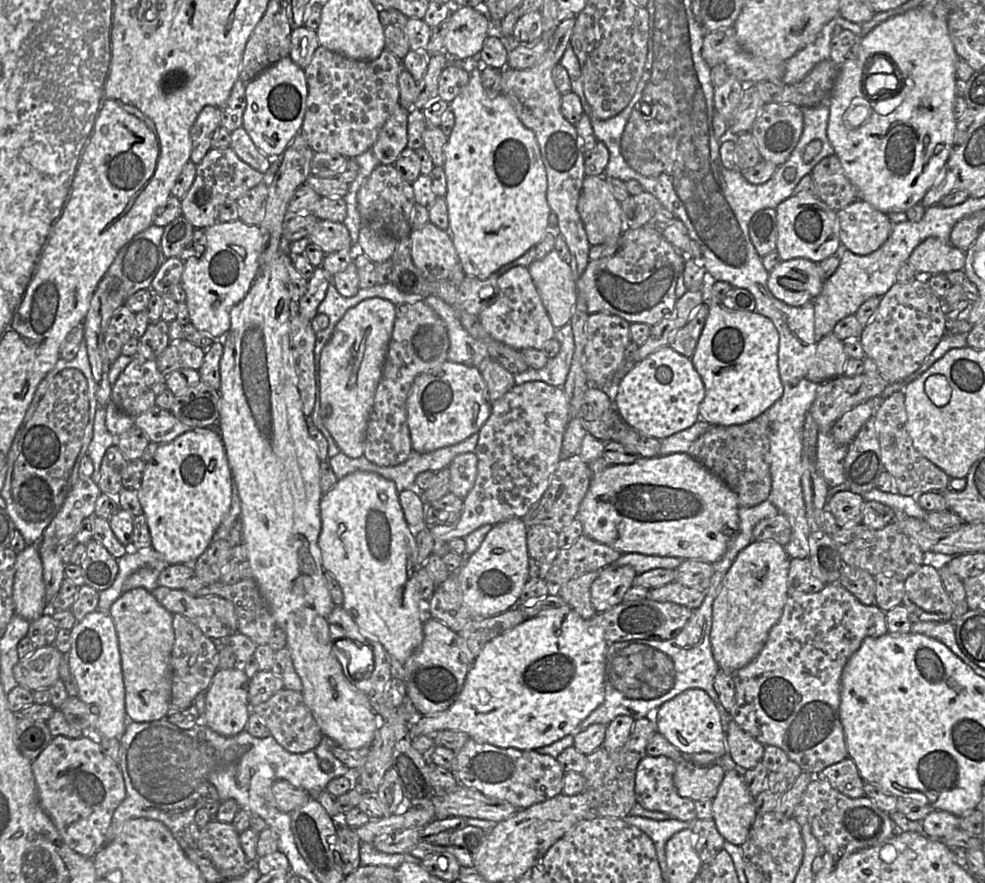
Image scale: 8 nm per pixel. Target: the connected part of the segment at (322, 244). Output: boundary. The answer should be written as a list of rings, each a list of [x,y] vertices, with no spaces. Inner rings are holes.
[[[319,220],[308,238],[312,244],[317,245],[325,254],[351,250],[354,247],[345,224],[329,220]]]

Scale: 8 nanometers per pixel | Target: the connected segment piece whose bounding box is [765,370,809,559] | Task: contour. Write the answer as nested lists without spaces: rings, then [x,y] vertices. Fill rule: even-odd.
[[[779,370],[779,375],[781,382],[783,384],[783,395],[782,397],[776,401],[770,408],[765,411],[765,417],[768,418],[769,424],[771,427],[771,439],[770,439],[770,473],[772,479],[772,486],[771,492],[769,495],[769,500],[776,506],[779,513],[786,516],[788,519],[792,534],[790,541],[784,546],[784,549],[788,556],[793,559],[806,559],[809,556],[809,544],[808,544],[808,521],[806,518],[806,509],[801,485],[801,478],[804,472],[804,465],[803,465],[803,456],[804,456],[804,447],[803,447],[803,430],[804,430],[804,423],[805,423],[805,416],[804,422],[800,423],[797,416],[797,410],[794,408],[797,404],[797,399],[794,399],[793,396],[793,389],[790,388],[789,384],[785,384],[784,380],[781,376],[781,370]]]

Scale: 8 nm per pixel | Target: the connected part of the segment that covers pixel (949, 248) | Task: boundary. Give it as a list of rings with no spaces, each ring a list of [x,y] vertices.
[[[928,237],[912,251],[907,263],[920,275],[935,275],[963,270],[965,258],[965,252],[951,243]]]

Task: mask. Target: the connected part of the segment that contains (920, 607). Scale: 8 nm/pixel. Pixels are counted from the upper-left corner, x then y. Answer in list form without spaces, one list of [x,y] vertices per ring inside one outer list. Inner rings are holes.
[[[924,563],[917,571],[904,580],[902,605],[906,607],[911,623],[952,621],[953,606],[942,584],[937,569]]]

